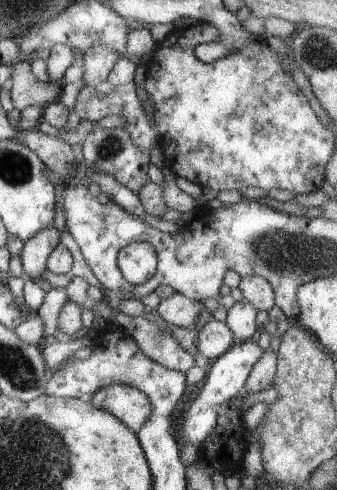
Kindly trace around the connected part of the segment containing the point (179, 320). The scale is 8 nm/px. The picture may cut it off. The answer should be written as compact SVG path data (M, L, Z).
M175 292L166 299L155 301L154 309L167 324L194 329L202 312L202 306L203 303L200 301L196 302L182 293Z

